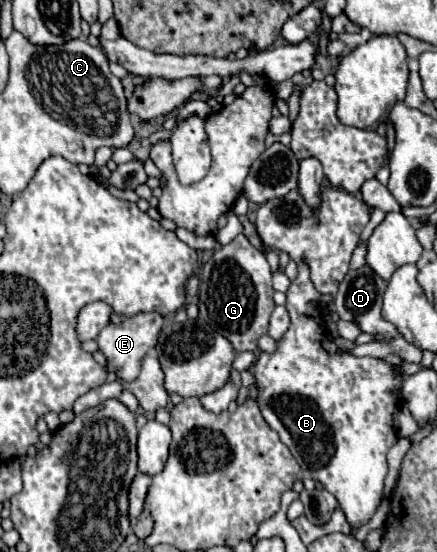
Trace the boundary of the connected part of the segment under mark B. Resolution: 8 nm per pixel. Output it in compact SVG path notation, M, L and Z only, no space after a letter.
M306 264L298 266L298 278L290 284L286 296L286 310L290 312L292 324L280 338L278 350L274 354L262 352L254 362L258 406L264 420L280 434L280 440L288 446L300 468L308 470L312 480L318 480L330 494L336 496L348 524L358 530L370 522L382 500L384 478L388 472L386 454L398 440L392 422L400 408L402 378L392 372L388 362L376 358L356 358L340 352L336 344L324 336L326 332L318 308L320 292L312 286Z

